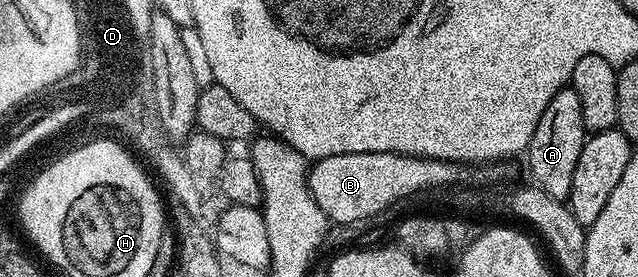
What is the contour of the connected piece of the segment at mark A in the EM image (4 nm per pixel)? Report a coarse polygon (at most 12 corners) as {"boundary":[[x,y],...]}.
{"boundary":[[569,85],[538,117],[526,158],[531,182],[567,200],[585,138]]}

